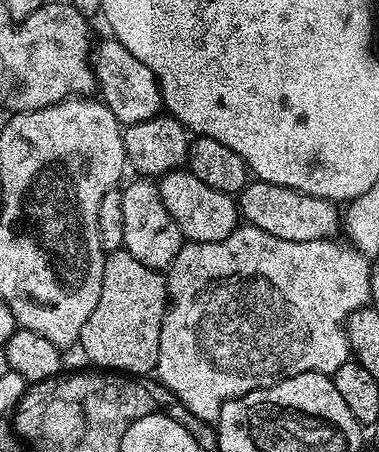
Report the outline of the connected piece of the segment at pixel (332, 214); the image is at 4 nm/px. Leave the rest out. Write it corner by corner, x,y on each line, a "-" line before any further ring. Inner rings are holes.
253,180
246,185
239,195
239,214
248,225
259,228
279,240
295,240
296,242
310,242
311,240
323,240
324,238
333,240
338,237
338,232
343,226
343,214
338,203
328,202
319,196
307,196
298,190
283,188
279,184

